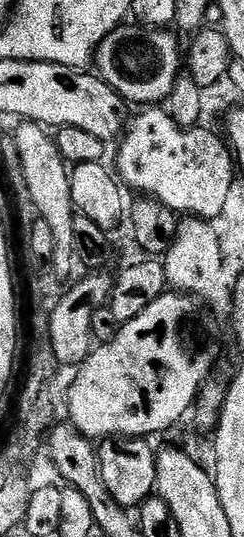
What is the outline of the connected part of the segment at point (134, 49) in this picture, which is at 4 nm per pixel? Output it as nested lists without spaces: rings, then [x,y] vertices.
[[[124,24],[118,26],[95,51],[94,65],[99,65],[97,74],[104,79],[128,103],[147,102],[143,104],[163,104],[173,92],[173,84],[181,76],[179,70],[180,39],[167,28],[148,28],[142,24]]]

